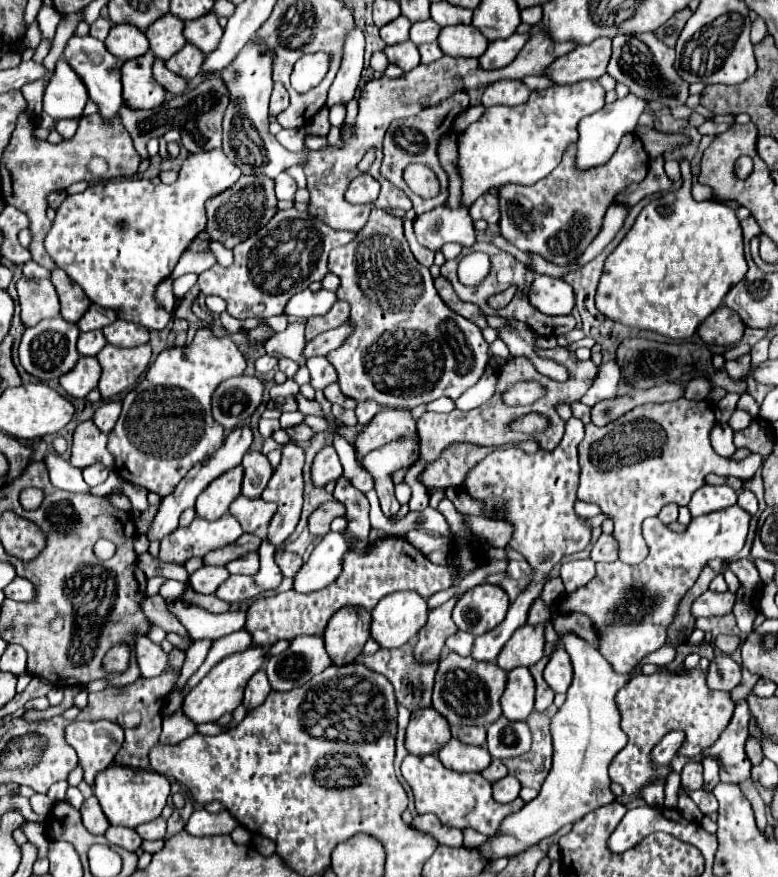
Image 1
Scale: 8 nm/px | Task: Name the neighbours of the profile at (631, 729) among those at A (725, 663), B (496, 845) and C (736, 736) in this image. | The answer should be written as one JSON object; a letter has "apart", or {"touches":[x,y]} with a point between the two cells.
{"A":{"touches":[711,688]},"B":{"touches":[621,729]},"C":{"touches":[720,733]}}

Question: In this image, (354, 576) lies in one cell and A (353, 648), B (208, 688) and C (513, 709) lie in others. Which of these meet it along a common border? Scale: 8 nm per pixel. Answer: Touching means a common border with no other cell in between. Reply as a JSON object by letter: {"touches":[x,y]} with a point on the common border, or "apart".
{"A":{"touches":[343,608]},"B":{"touches":[260,644]},"C":"apart"}

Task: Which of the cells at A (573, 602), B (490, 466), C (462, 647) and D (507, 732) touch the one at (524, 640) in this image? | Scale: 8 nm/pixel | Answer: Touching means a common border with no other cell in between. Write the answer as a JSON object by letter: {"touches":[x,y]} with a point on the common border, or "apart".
{"A":"apart","B":{"touches":[507,641]},"C":"apart","D":"apart"}

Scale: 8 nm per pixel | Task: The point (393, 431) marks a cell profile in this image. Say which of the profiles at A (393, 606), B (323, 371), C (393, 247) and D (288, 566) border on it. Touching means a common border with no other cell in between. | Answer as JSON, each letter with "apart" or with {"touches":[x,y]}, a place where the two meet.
{"A":"apart","B":"apart","C":{"touches":[395,408]},"D":"apart"}

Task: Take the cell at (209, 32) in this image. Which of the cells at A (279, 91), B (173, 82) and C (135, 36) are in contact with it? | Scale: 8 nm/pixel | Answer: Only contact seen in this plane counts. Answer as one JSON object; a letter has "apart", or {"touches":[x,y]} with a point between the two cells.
{"A":"apart","B":"apart","C":"apart"}

